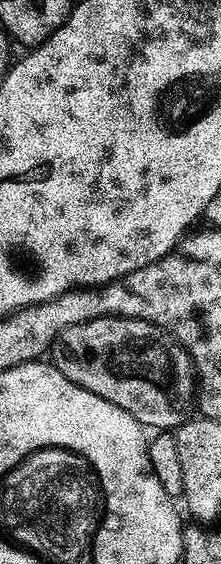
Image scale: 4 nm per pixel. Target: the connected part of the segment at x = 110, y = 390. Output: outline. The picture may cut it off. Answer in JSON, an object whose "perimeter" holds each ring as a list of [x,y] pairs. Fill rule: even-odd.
{"perimeter":[[[94,316],[77,322],[64,331],[65,346],[69,354],[81,365],[85,373],[83,385],[95,396],[103,396],[103,400],[111,400],[119,408],[123,408],[135,420],[146,428],[157,432],[169,432],[186,421],[189,409],[194,409],[195,395],[199,390],[199,378],[195,373],[195,361],[180,340],[162,326],[156,326],[143,318],[122,318],[120,316]]]}

